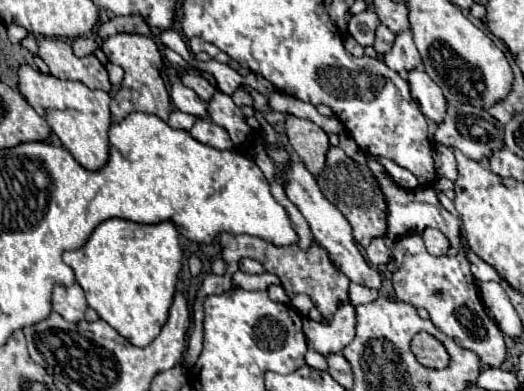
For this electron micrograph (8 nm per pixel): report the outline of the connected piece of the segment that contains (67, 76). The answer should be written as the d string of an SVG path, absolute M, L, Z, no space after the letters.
M40 37L38 39L40 57L48 65L50 73L64 81L80 81L90 89L102 89L110 91L110 81L104 65L94 57L76 57L72 53L72 47L64 39L50 39Z

